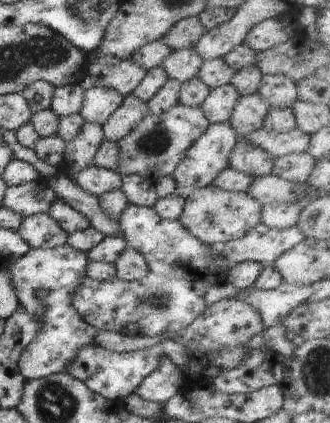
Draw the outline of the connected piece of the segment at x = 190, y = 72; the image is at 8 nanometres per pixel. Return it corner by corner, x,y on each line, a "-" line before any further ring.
195,48
171,50
169,57
161,63
168,77
180,84
196,78
201,69
202,59

